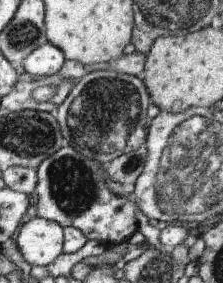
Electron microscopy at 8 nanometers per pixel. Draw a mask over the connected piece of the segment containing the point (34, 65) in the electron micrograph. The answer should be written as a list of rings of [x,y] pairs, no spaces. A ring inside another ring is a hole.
[[[47,41],[44,45],[34,49],[30,55],[27,55],[23,67],[30,75],[40,77],[40,75],[57,73],[64,65],[65,60],[66,57],[62,50]]]

